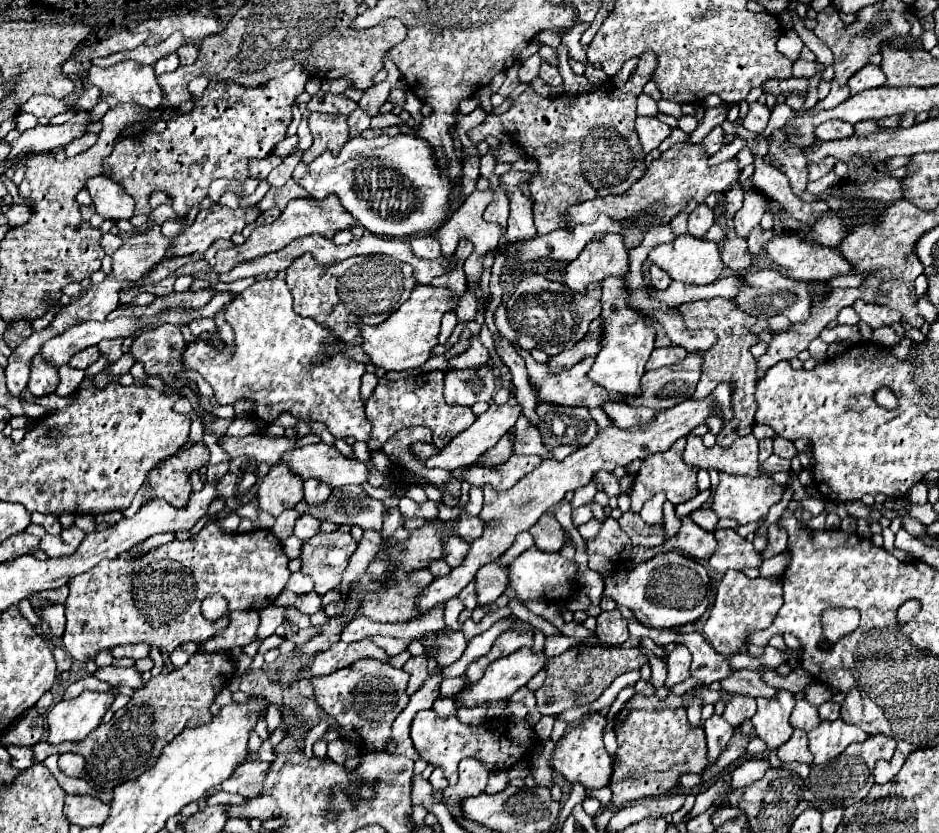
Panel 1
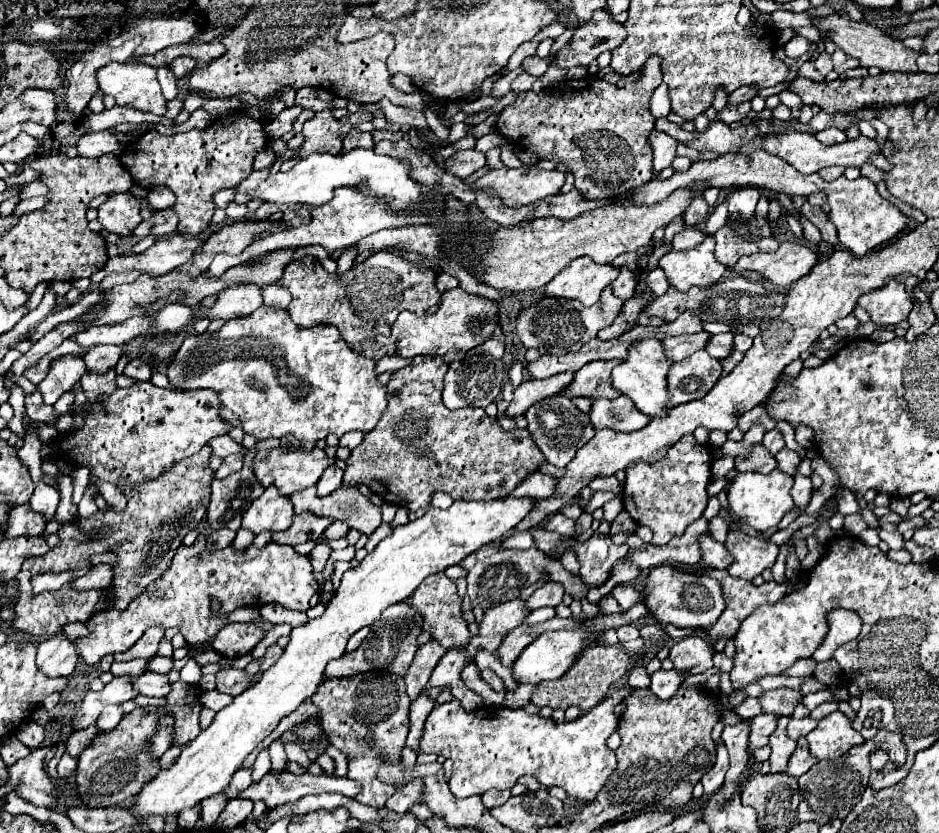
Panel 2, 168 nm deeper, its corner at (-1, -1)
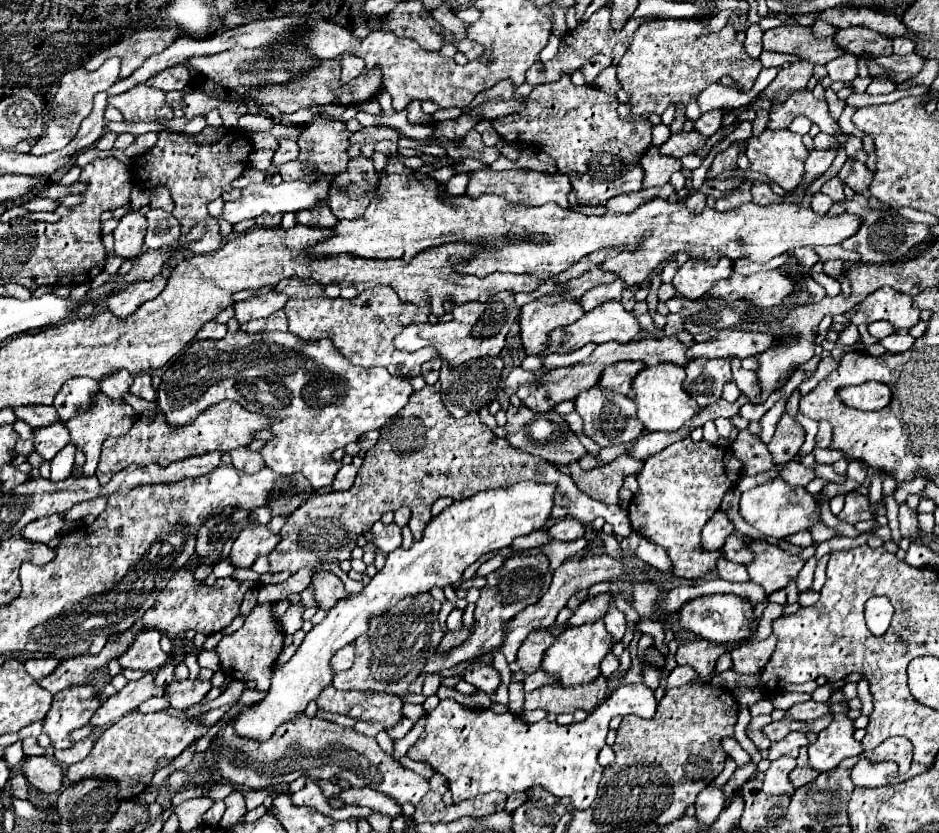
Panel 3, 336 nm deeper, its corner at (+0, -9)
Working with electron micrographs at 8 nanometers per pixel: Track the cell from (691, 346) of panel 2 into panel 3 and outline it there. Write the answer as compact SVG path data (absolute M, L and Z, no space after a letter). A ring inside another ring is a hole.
M720 330L716 338L706 342L694 342L688 346L686 356L694 358L726 358L726 356L756 356L772 346L776 340L774 334L760 332L742 332L742 330Z

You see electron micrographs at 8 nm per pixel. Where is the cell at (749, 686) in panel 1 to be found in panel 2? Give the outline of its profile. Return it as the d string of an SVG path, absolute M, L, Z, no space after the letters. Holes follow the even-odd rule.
M781 688L781 690L765 692L759 698L759 702L763 706L763 712L775 712L775 714L781 714L781 716L791 716L795 706L803 702L803 694L795 692L795 690Z

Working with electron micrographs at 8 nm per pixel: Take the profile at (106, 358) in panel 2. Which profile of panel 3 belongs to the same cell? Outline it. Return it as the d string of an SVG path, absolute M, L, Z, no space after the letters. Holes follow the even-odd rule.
M118 370L116 374L108 374L108 378L102 378L98 382L100 392L104 392L108 398L116 398L116 400L120 400L128 392L130 384L132 384L132 376L128 374L128 370Z

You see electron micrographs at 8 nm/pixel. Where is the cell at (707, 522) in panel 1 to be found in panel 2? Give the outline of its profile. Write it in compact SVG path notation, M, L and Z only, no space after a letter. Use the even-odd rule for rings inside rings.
M715 516L715 518L709 520L709 530L711 530L711 536L713 536L717 542L725 544L727 534L729 534L729 522L727 522L725 518L721 518L721 516Z

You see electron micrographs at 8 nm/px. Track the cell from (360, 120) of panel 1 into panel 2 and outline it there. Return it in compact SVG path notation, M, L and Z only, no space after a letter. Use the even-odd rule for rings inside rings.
M353 128L347 138L343 140L343 152L355 150L355 148L373 148L373 138L369 132L359 132L357 128Z

